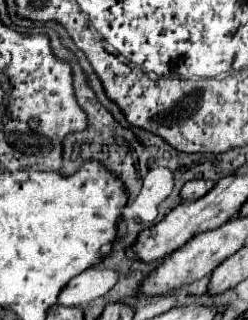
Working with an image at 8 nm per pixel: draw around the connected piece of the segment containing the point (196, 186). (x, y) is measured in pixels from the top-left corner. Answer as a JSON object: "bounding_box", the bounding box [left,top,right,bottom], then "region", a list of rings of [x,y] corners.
{"bounding_box":[180,181,214,201],"region":[[[188,181],[182,189],[180,189],[180,197],[184,201],[194,201],[194,199],[200,199],[204,197],[210,189],[214,187],[214,181]]]}

